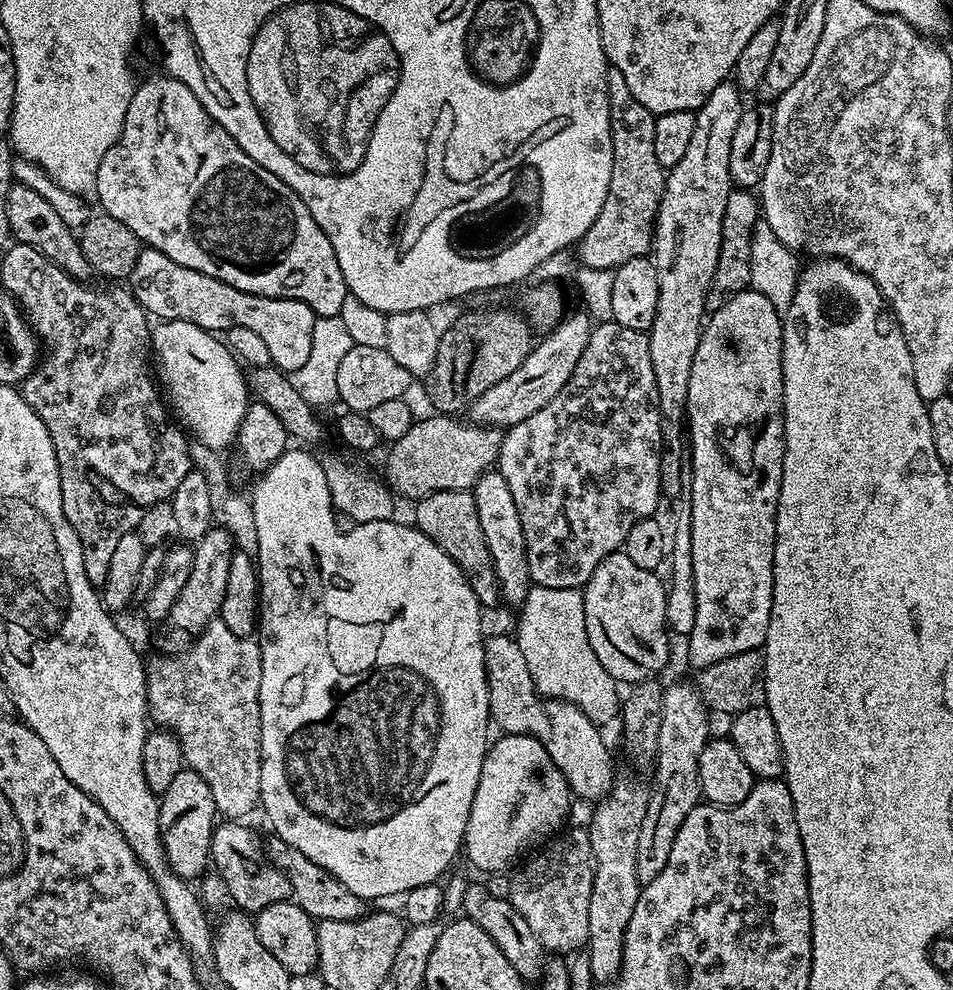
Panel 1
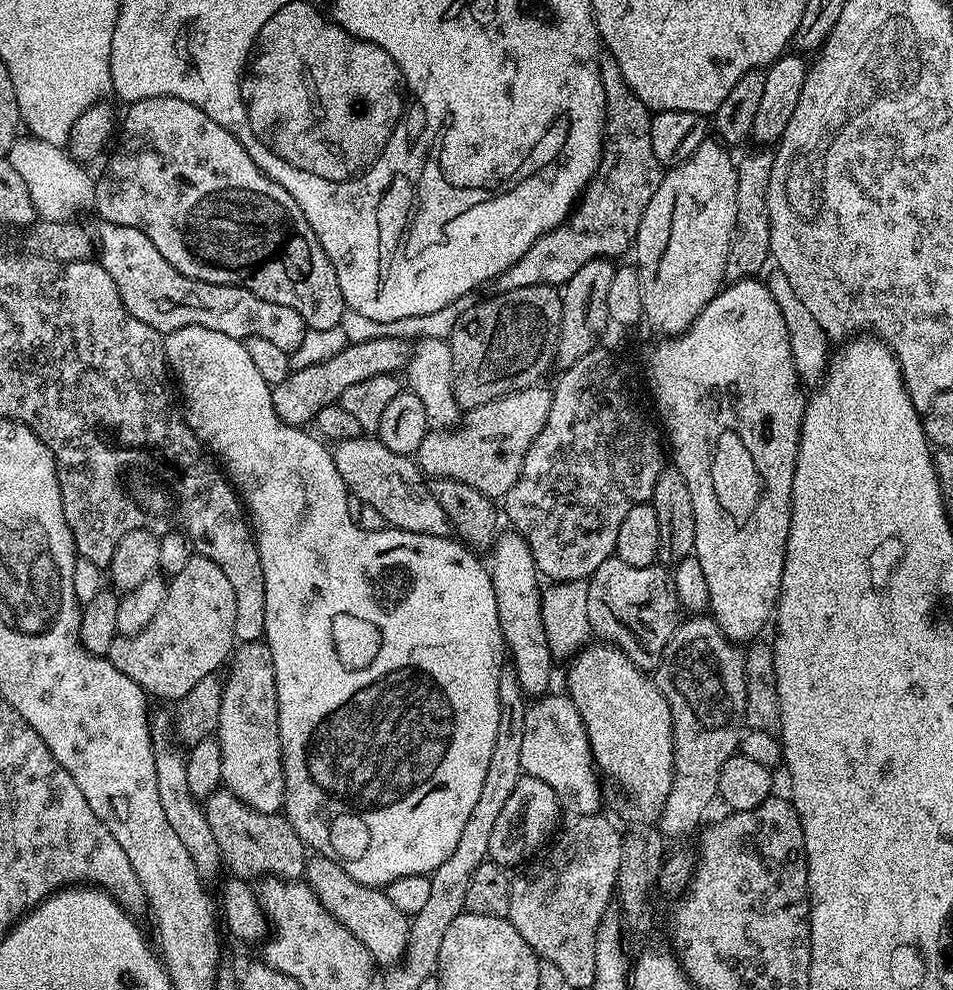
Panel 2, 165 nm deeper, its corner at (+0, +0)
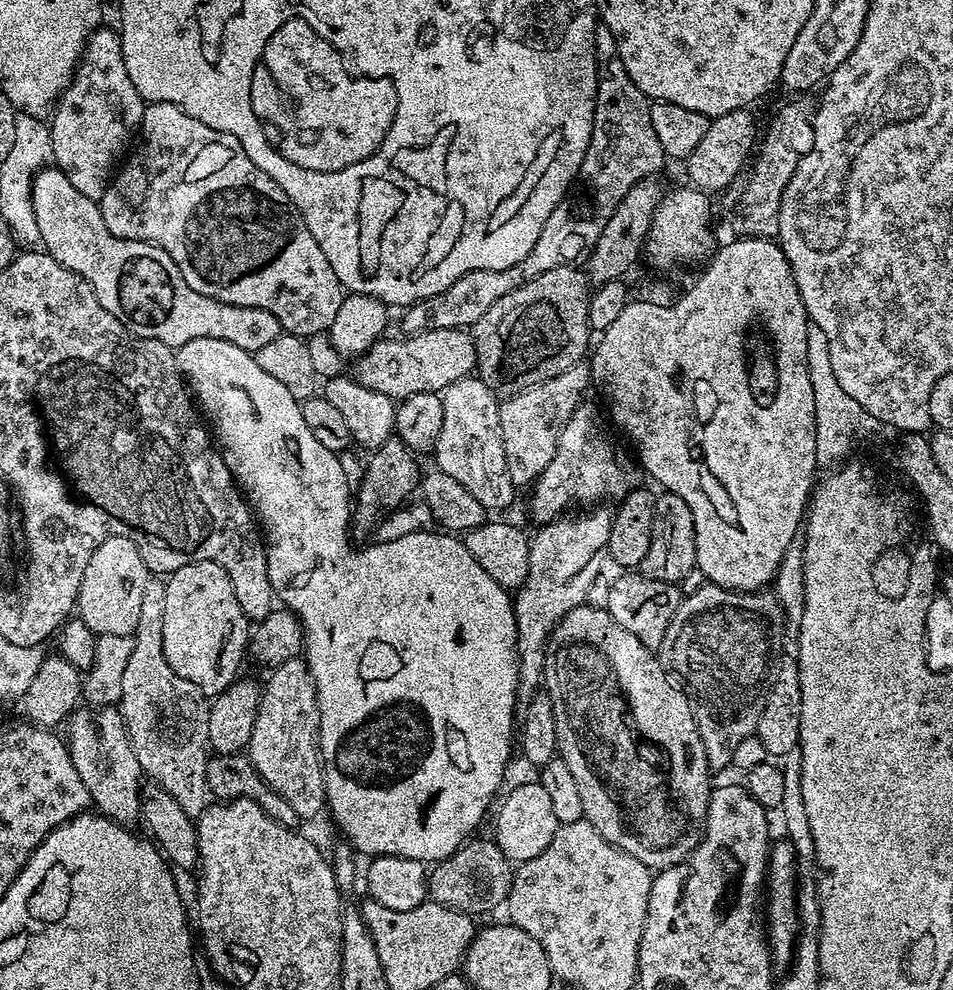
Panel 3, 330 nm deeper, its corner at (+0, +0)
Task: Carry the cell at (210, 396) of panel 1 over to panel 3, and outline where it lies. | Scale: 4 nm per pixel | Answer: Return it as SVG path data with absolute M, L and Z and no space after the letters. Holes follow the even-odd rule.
M194 338L190 342L183 344L181 348L175 349L175 354L176 361L180 367L180 374L184 377L191 395L194 397L195 403L202 413L203 419L214 429L214 440L218 445L220 455L223 456L226 466L230 470L230 474L236 479L241 493L246 494L249 505L254 509L255 519L258 521L259 527L262 529L263 539L266 541L270 586L274 586L277 601L283 607L287 608L289 612L295 614L300 619L300 625L304 627L302 659L307 664L308 672L312 675L312 681L316 687L316 701L318 702L318 710L320 711L320 739L318 741L318 747L320 749L320 758L324 765L324 799L330 812L332 808L333 822L340 827L341 832L345 835L343 837L352 845L353 849L364 858L374 856L401 856L402 858L422 860L425 862L439 862L446 859L450 854L457 852L460 849L460 845L465 843L475 833L472 831L483 822L484 815L487 814L488 807L492 804L492 795L499 790L500 783L504 780L504 771L508 768L508 759L511 758L512 752L514 756L514 721L518 716L516 706L518 654L516 653L516 610L509 589L504 588L498 582L494 582L494 578L490 578L490 574L486 574L486 570L482 570L482 566L478 566L478 562L474 562L474 554L470 554L470 550L466 550L463 539L457 538L452 534L445 534L443 531L440 531L440 533L432 532L433 530L423 530L407 534L406 537L397 538L394 541L370 542L365 548L351 548L348 545L348 528L350 532L350 488L348 492L348 476L340 469L341 457L337 453L326 450L326 446L322 446L322 442L318 442L318 438L314 438L314 434L310 434L310 429L306 427L306 421L302 418L300 401L294 398L294 394L290 394L290 390L286 390L286 386L282 386L282 382L277 382L274 378L270 378L270 374L265 374L262 371L262 366L258 366L258 362L253 353L244 352L241 348L234 346L230 342L222 342L218 338Z

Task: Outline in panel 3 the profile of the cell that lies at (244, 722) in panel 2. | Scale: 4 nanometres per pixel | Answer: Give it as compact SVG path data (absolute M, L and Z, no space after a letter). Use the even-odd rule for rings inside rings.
M303 659L288 660L271 669L268 681L263 681L260 704L256 708L254 730L248 743L246 754L252 759L256 772L269 788L279 796L286 798L294 806L294 814L301 821L312 820L320 811L325 811L324 799L324 765L320 758L318 741L320 739L320 711L316 701L316 687L308 666Z

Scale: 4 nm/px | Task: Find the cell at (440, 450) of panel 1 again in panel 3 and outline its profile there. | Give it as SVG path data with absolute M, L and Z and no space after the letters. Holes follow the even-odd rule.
M587 363L576 364L570 370L558 374L541 384L527 388L507 397L500 405L502 446L506 450L506 466L513 485L531 485L550 466L554 450L558 450L558 438L562 426L574 414L574 410L585 399L584 391L590 385L590 368Z

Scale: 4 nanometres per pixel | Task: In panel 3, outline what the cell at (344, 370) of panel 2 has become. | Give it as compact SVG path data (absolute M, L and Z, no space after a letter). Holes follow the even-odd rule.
M429 328L403 338L405 340L374 341L364 355L355 357L353 364L356 365L350 369L352 379L399 402L414 394L443 393L454 382L476 372L474 342L465 329Z

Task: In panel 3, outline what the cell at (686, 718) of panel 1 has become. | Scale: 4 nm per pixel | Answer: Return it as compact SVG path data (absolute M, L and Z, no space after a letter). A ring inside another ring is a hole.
M706 582L700 589L685 595L672 616L658 649L658 659L669 676L682 682L684 694L692 704L694 722L704 743L709 769L727 769L738 742L755 733L764 705L770 665L774 659L772 643L776 636L777 640L784 636L784 611L772 590L737 592Z

